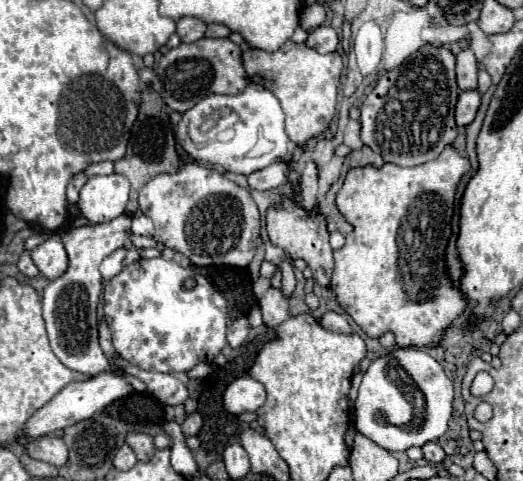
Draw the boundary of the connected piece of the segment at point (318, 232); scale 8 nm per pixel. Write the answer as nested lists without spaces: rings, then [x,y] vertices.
[[[286,200],[280,206],[268,208],[266,228],[268,228],[270,242],[274,246],[280,246],[282,250],[286,250],[290,254],[290,258],[294,258],[294,260],[296,258],[302,258],[310,266],[310,270],[314,274],[314,280],[322,288],[328,288],[330,286],[330,276],[332,276],[334,262],[332,262],[332,248],[328,244],[328,230],[326,230],[324,216],[320,216],[320,214],[306,214],[302,210],[300,202]]]

